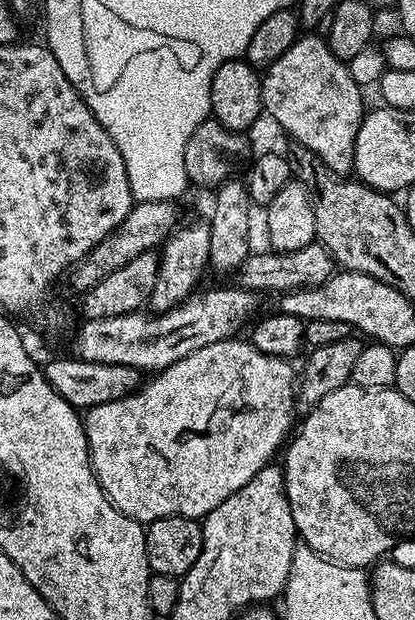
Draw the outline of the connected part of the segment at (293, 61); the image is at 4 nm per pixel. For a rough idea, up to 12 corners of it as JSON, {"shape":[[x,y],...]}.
{"shape":[[323,35],[267,67],[261,103],[323,167],[349,171],[366,114]]}

